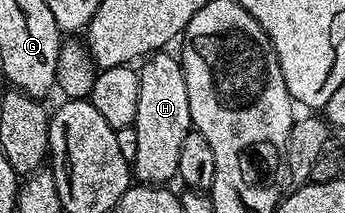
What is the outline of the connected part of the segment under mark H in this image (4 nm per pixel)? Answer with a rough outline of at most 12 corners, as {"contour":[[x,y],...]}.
{"contour":[[178,56],[138,66],[133,177],[175,181],[192,132]]}

